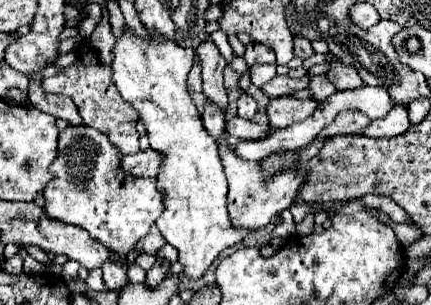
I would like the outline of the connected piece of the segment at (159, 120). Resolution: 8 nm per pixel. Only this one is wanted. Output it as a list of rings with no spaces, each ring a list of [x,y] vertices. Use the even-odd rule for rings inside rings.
[[[126,25],[124,35],[114,43],[112,55],[112,79],[120,95],[138,109],[148,131],[150,147],[164,155],[164,163],[158,173],[158,189],[166,193],[166,199],[156,225],[162,237],[178,249],[178,261],[184,267],[184,275],[190,281],[196,281],[210,269],[212,261],[224,249],[236,245],[250,233],[234,229],[228,219],[228,183],[218,155],[218,145],[204,129],[200,113],[186,91],[186,75],[196,53],[194,49],[180,47],[156,31],[148,33],[148,39],[142,39]]]

